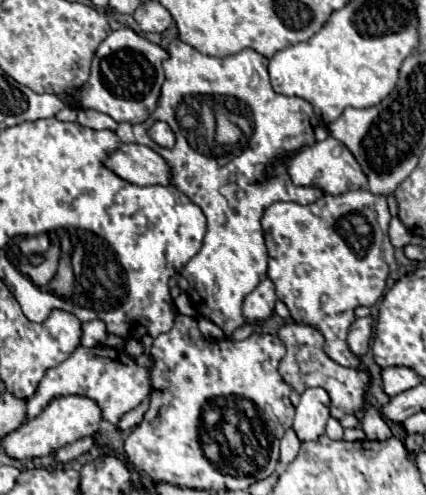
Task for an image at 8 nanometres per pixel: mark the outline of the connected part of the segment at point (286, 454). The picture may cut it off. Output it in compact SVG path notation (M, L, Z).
M288 430L282 438L282 446L280 446L280 462L288 464L296 458L296 454L300 452L300 440L296 438L296 434L292 430Z

